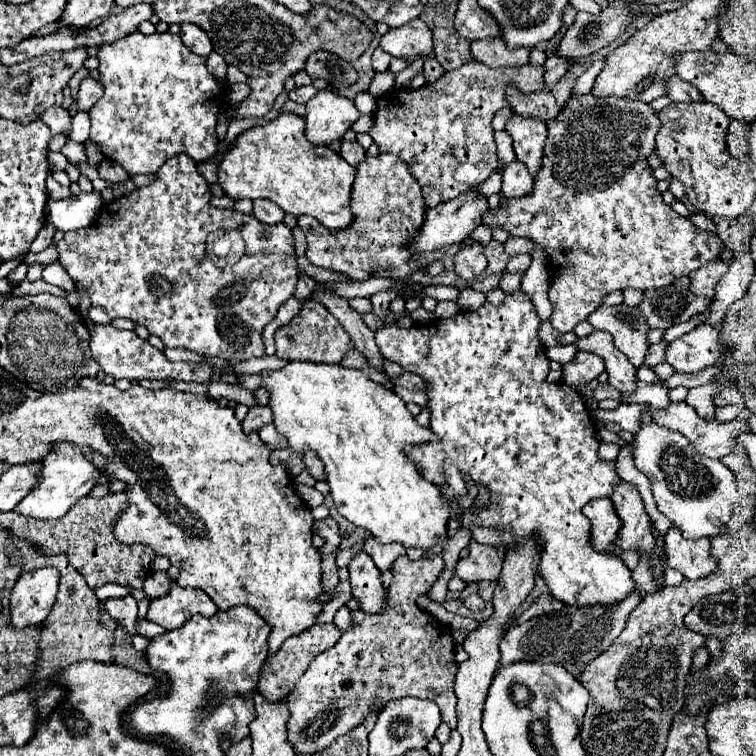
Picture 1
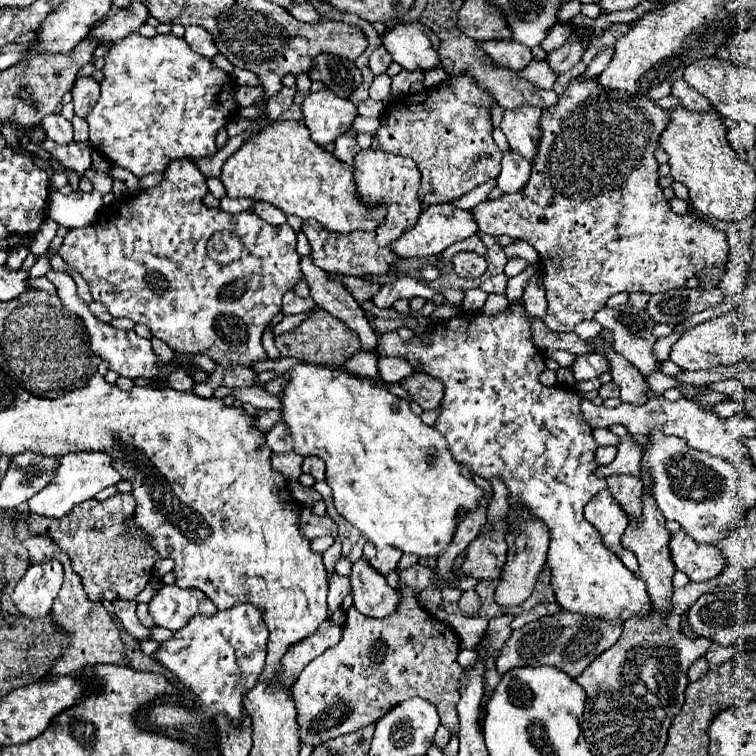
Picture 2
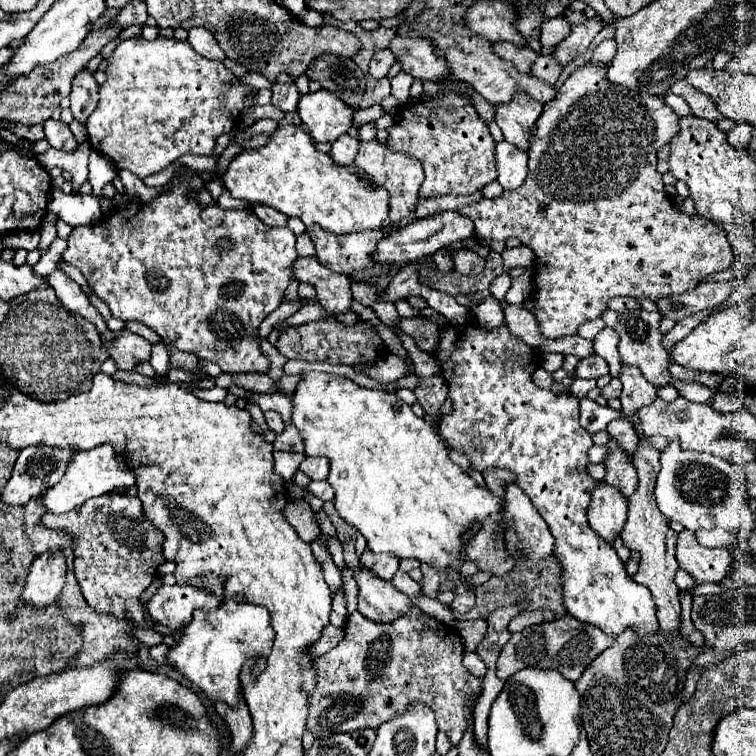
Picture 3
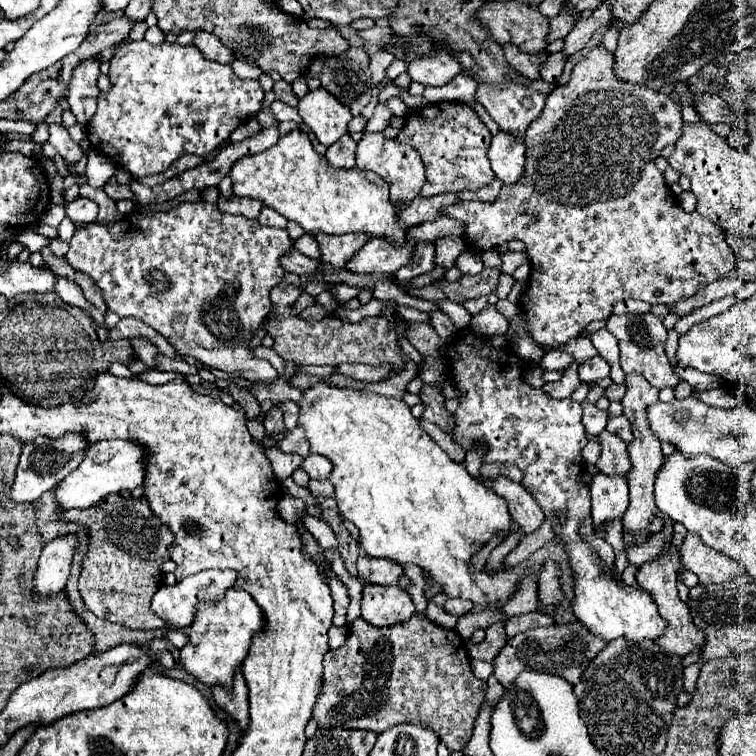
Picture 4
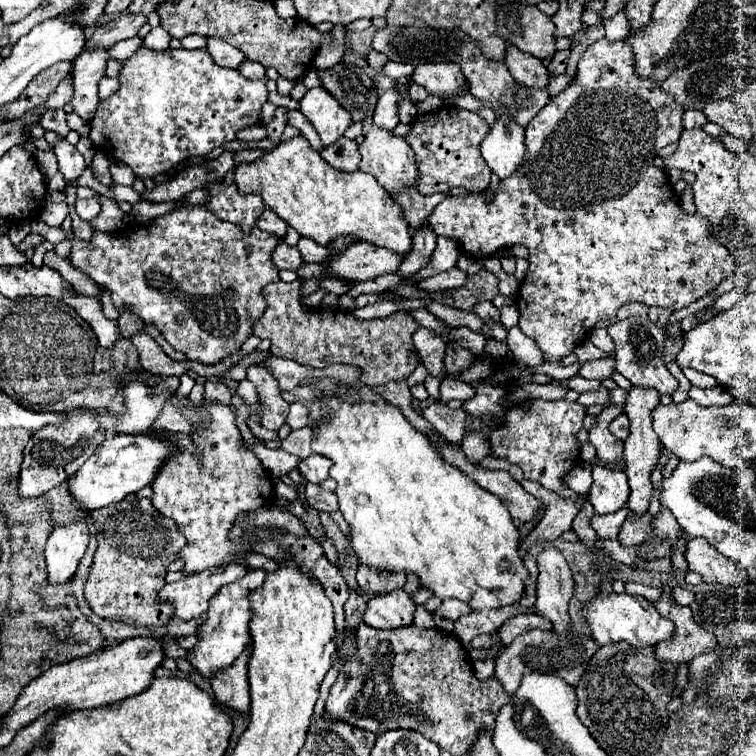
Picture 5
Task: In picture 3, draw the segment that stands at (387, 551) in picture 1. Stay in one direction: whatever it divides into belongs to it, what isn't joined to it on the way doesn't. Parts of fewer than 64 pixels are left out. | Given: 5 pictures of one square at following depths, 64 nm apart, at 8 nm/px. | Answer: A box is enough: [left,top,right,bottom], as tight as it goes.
[360,550,398,580]

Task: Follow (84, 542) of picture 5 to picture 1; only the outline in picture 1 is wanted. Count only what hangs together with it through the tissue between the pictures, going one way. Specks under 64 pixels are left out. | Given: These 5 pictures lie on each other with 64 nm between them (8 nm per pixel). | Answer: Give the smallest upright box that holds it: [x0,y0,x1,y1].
[10,566,60,630]

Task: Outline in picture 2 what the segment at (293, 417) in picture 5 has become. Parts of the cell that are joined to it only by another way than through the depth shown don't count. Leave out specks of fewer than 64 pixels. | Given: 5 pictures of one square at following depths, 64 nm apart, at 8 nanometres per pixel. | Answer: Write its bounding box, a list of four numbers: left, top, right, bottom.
[214,386,280,412]

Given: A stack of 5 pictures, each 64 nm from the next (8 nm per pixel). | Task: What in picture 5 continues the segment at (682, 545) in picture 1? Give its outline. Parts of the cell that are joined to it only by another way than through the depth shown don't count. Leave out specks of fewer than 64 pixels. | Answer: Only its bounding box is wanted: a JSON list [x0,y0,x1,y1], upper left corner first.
[686,538,750,586]

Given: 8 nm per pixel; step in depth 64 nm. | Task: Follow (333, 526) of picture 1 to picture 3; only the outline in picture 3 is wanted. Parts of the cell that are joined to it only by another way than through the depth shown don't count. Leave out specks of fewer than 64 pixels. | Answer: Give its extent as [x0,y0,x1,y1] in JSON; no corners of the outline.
[284,498,320,540]

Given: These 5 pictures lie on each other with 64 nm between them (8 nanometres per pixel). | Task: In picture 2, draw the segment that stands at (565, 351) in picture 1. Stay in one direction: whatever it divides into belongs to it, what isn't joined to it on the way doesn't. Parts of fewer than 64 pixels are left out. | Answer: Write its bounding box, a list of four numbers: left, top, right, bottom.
[546,350,576,368]

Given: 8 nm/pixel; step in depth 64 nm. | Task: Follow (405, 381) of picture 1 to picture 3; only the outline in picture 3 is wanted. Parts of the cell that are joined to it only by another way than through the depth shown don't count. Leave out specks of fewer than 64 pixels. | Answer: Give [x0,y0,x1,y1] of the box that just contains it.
[414,376,448,422]

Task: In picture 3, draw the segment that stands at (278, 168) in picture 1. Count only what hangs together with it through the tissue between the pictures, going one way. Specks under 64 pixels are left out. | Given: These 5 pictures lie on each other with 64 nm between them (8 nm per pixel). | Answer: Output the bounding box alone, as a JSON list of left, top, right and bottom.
[222,124,392,234]

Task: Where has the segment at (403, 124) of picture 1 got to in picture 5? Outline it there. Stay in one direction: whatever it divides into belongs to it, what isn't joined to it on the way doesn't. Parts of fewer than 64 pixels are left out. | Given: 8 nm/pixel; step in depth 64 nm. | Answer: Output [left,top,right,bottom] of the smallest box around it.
[406,50,570,194]

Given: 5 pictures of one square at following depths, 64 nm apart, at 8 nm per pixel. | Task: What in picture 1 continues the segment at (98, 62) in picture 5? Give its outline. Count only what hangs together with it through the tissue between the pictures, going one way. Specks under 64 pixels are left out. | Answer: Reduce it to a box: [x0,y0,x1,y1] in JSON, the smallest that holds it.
[76,78,102,112]

